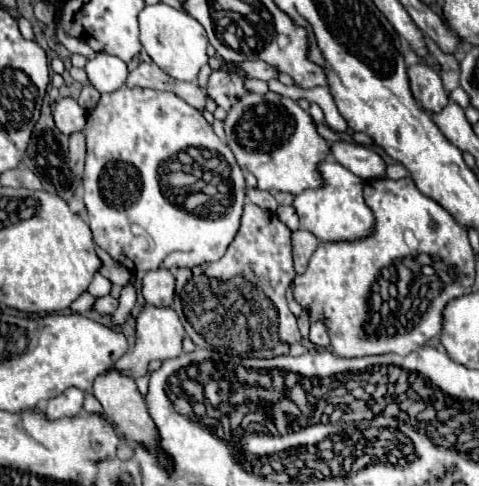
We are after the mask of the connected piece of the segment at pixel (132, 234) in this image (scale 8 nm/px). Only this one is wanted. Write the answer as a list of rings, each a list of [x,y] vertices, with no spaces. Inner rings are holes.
[[[121,87],[113,93],[101,95],[97,107],[87,115],[85,135],[87,161],[83,187],[89,227],[93,231],[93,241],[101,249],[105,249],[117,263],[125,265],[129,271],[141,273],[167,267],[165,259],[171,259],[171,253],[175,257],[181,257],[181,267],[195,267],[205,261],[217,261],[225,255],[229,243],[235,239],[235,233],[239,229],[239,219],[245,203],[245,177],[227,143],[223,143],[213,133],[211,125],[195,107],[191,107],[173,93],[141,87]],[[179,151],[189,151],[193,159],[193,175],[199,175],[199,179],[217,189],[213,195],[197,195],[197,207],[191,211],[185,207],[185,203],[179,203],[171,191],[163,191],[159,183],[159,165]]]

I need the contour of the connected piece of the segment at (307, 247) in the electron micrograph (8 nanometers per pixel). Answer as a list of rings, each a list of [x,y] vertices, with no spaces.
[[[305,229],[291,231],[291,245],[293,245],[293,263],[295,263],[295,273],[303,273],[307,269],[309,257],[317,249],[319,241],[313,233]]]

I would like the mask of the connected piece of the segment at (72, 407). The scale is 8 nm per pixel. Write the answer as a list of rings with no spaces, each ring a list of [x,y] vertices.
[[[71,387],[65,393],[47,401],[45,417],[53,421],[53,419],[61,419],[61,417],[81,415],[83,413],[83,399],[85,399],[85,395],[79,389]]]

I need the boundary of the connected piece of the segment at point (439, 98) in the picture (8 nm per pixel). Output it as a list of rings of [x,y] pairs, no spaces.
[[[417,63],[417,65],[409,67],[407,73],[409,73],[413,99],[427,113],[439,113],[449,103],[449,95],[443,89],[441,77],[439,77],[439,73],[435,69],[431,69],[425,63]]]

